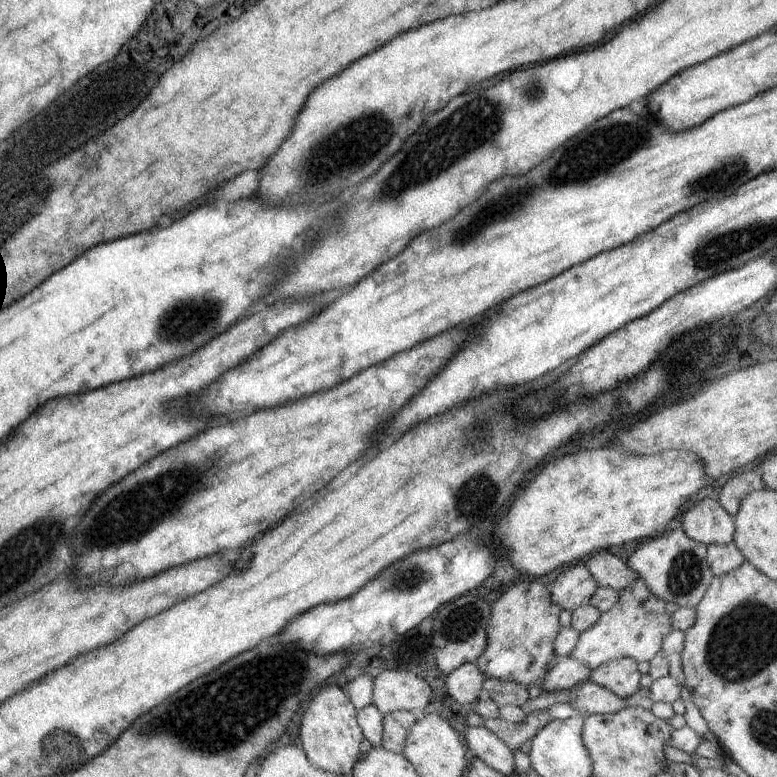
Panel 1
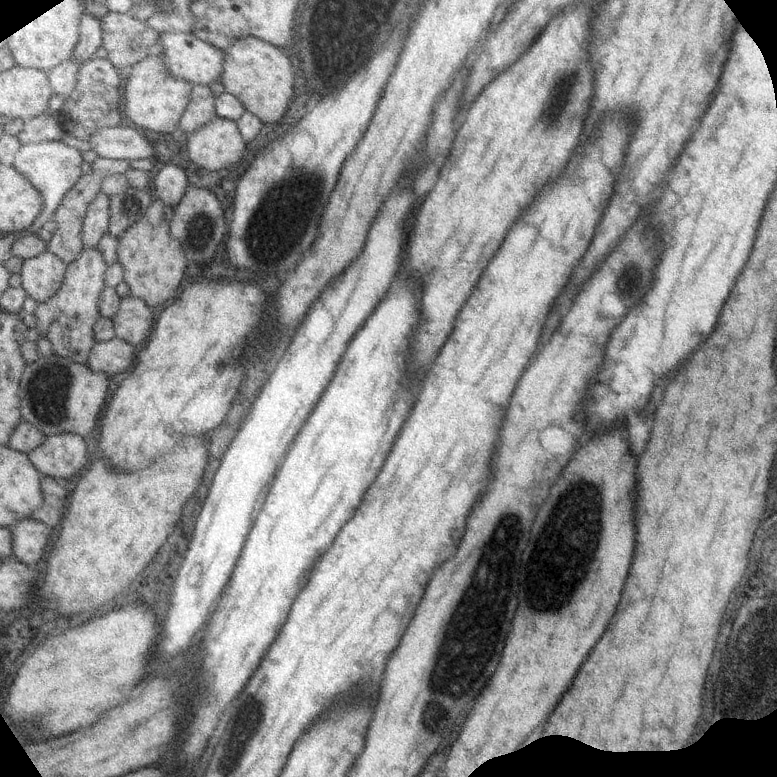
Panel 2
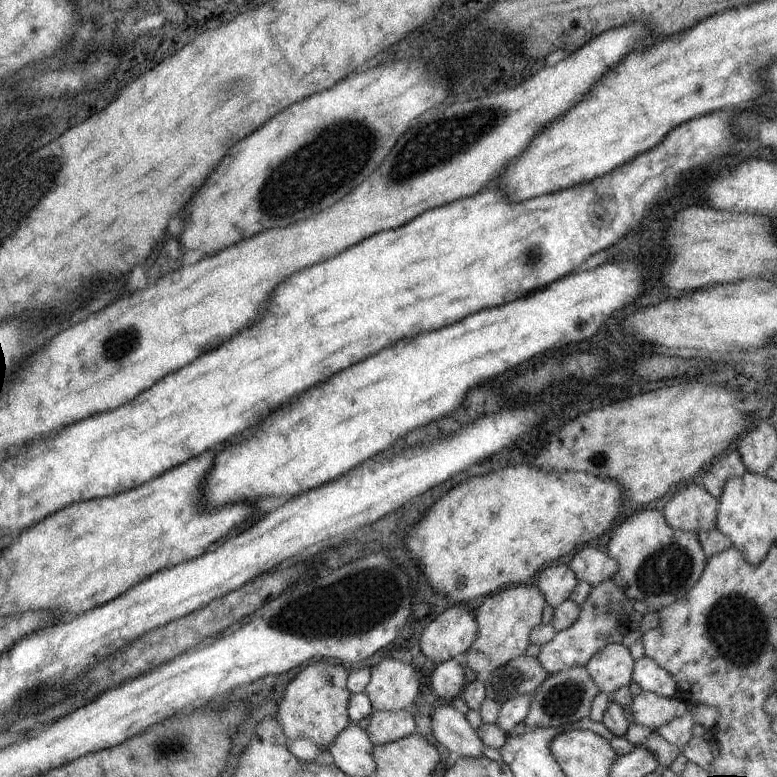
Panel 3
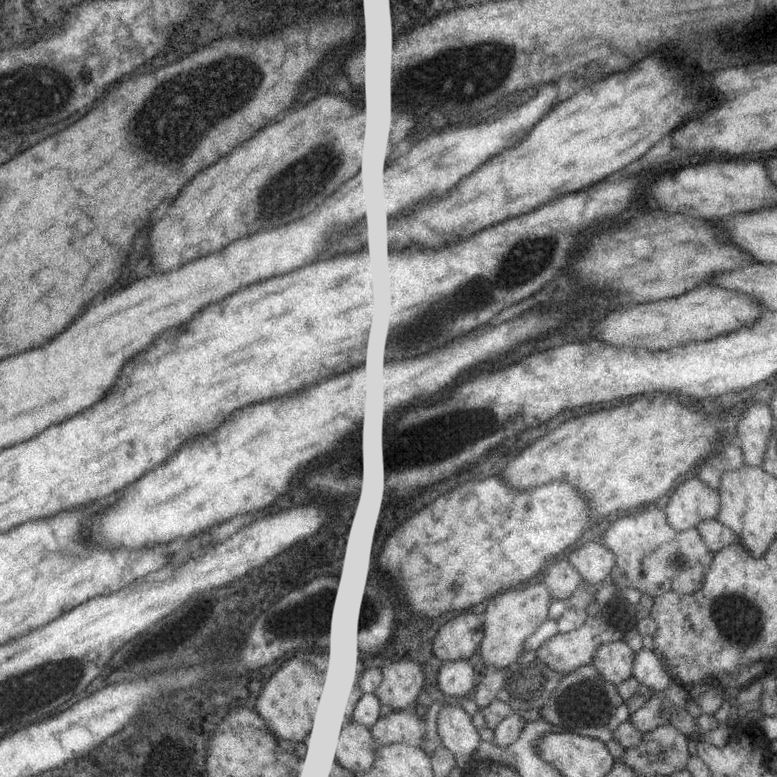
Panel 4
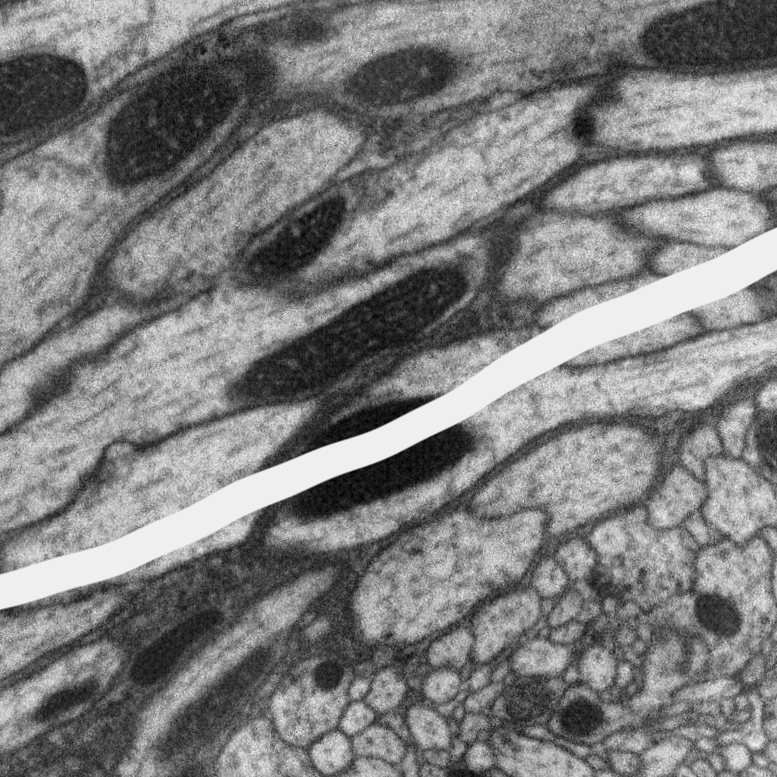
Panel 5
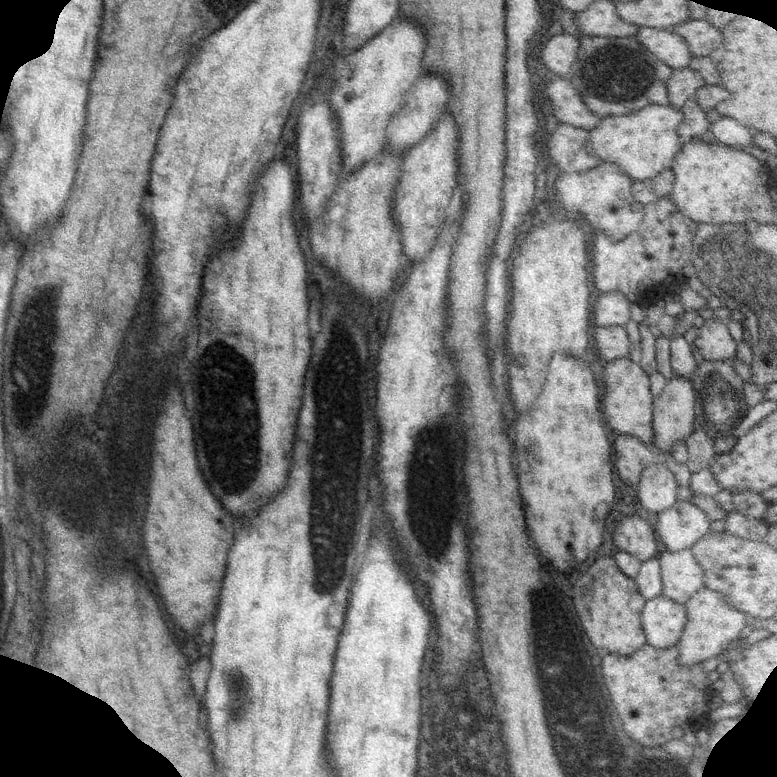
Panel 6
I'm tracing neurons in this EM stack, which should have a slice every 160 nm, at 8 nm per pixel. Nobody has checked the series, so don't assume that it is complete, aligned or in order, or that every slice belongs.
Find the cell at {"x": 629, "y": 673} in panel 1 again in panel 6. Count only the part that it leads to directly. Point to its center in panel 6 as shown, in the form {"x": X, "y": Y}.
{"x": 713, "y": 342}

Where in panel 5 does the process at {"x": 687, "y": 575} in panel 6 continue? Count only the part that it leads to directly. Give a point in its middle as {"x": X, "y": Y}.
{"x": 377, "y": 740}

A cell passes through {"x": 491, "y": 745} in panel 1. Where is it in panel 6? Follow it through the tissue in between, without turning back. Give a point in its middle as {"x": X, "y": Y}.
{"x": 683, "y": 526}

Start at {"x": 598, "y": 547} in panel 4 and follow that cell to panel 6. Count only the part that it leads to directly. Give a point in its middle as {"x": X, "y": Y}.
{"x": 613, "y": 308}

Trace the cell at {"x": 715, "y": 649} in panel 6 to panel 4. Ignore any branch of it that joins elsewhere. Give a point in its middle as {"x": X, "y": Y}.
{"x": 401, "y": 776}

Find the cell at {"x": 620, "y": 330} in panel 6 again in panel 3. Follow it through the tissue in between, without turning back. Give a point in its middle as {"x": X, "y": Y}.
{"x": 555, "y": 583}

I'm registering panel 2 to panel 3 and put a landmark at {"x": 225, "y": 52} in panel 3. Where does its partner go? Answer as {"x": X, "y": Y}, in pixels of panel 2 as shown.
{"x": 711, "y": 578}

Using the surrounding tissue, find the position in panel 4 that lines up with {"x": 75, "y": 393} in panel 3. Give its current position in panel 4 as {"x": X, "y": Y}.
{"x": 65, "y": 392}

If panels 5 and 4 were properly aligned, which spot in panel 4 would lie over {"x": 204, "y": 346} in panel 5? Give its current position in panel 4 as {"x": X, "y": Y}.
{"x": 201, "y": 356}

